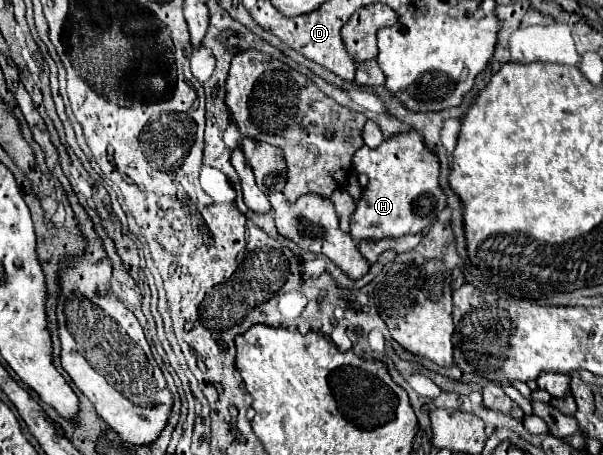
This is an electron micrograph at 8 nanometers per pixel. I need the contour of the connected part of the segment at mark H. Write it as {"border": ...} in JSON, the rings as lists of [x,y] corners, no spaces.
{"border":[[[406,131],[384,139],[382,145],[376,149],[364,145],[354,157],[354,167],[358,171],[364,171],[370,179],[350,221],[350,235],[356,243],[360,243],[362,239],[370,241],[422,233],[436,221],[436,215],[446,207],[446,195],[438,183],[438,157],[426,145],[424,137],[418,131]]]}

